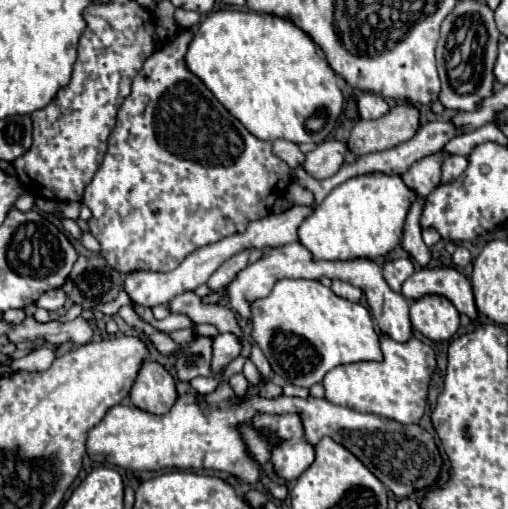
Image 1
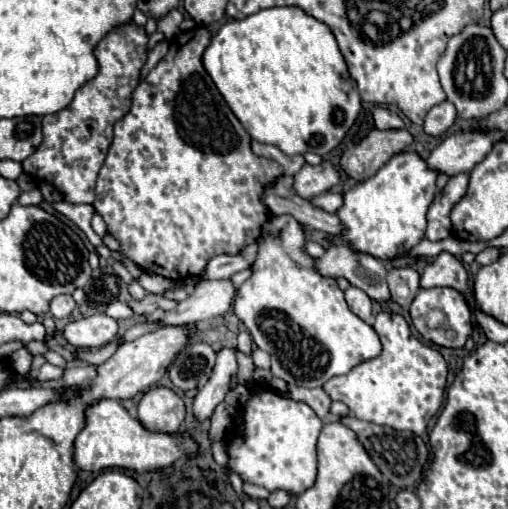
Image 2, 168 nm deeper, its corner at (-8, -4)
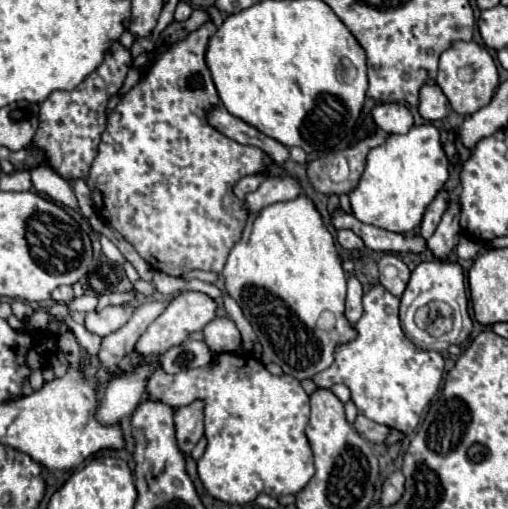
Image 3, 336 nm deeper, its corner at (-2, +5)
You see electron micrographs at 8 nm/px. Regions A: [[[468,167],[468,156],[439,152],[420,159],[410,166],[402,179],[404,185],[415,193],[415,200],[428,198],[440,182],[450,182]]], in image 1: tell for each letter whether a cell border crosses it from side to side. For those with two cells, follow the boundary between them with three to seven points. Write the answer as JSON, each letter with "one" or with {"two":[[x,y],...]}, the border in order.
{"A":{"two":[[448,153],[440,165],[441,181]]}}

